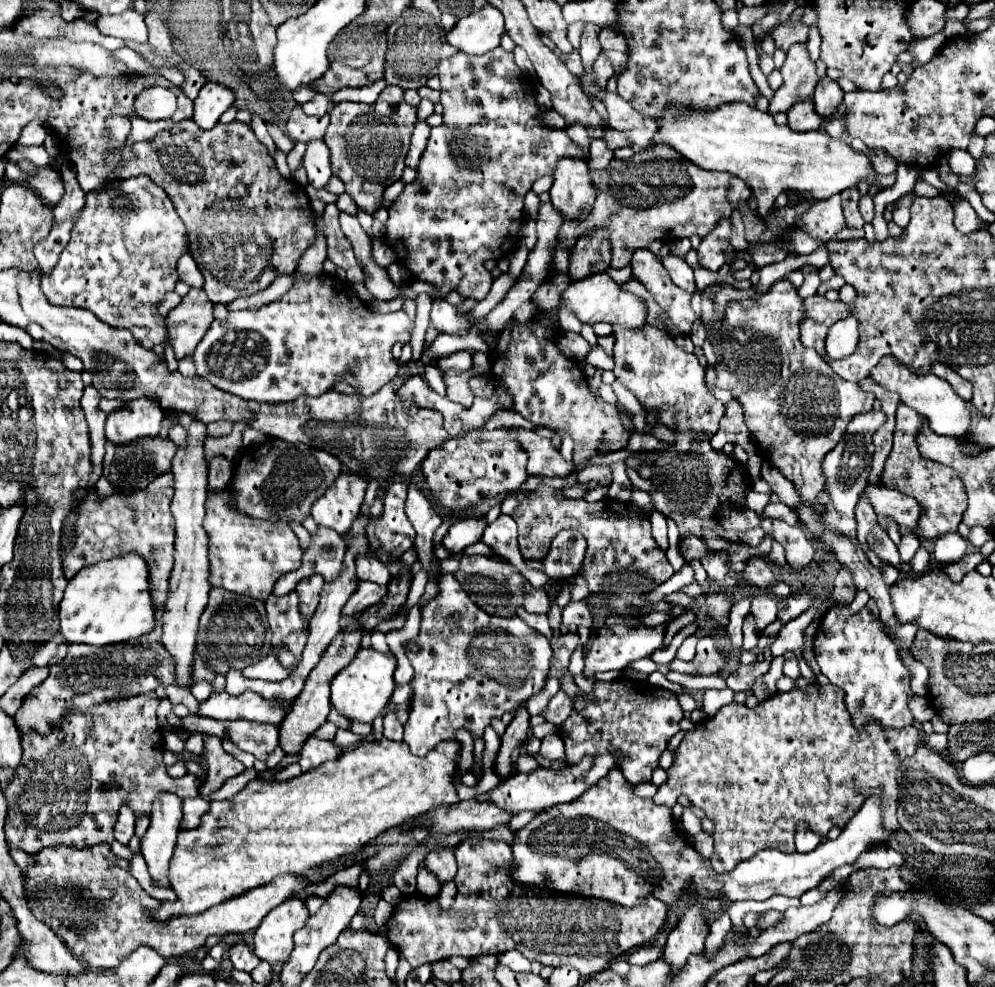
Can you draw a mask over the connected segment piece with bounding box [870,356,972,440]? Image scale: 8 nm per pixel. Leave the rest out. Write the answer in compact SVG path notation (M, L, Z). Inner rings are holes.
M882 356L880 362L872 368L870 376L886 390L892 390L892 392L898 392L900 394L900 400L914 408L916 412L924 414L928 418L928 426L940 434L940 436L952 436L952 438L958 438L958 440L964 440L970 436L970 422L972 422L972 416L970 416L970 410L968 410L968 402L964 398L960 398L952 386L934 376L932 372L928 374L916 374L916 372L910 372L904 364L896 362L896 358L890 358L890 356Z

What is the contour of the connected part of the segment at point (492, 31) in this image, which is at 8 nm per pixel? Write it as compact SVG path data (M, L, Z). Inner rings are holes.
M486 4L480 12L474 12L470 16L464 16L456 22L456 26L452 30L446 32L446 40L450 46L458 48L460 52L466 54L486 54L490 50L494 50L500 44L500 36L504 34L504 18L500 14L500 10L496 10L494 6Z

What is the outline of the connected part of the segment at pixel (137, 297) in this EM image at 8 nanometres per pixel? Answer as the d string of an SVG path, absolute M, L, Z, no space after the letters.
M148 176L112 180L108 184L110 186L104 190L86 194L86 204L74 222L68 246L62 250L54 270L42 276L42 290L52 304L86 308L112 328L128 328L138 344L152 350L166 338L166 326L164 318L158 314L158 304L178 282L176 262L180 254L188 252L188 236L172 200L160 186L154 186Z

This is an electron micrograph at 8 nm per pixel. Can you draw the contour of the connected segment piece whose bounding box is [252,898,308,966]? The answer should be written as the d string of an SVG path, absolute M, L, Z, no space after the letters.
M286 900L278 908L270 910L254 932L252 952L276 966L288 960L292 952L292 934L302 928L308 920L308 910L302 900Z

